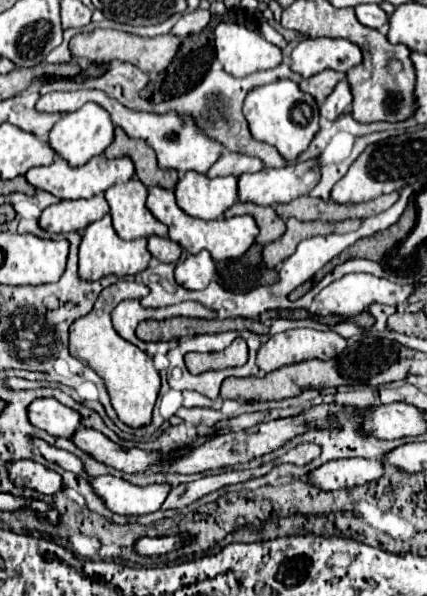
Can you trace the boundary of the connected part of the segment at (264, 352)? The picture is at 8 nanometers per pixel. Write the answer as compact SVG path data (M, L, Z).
M297 328L271 336L261 344L257 352L257 366L263 372L273 372L281 366L303 362L303 360L329 360L345 350L345 338L337 332Z

